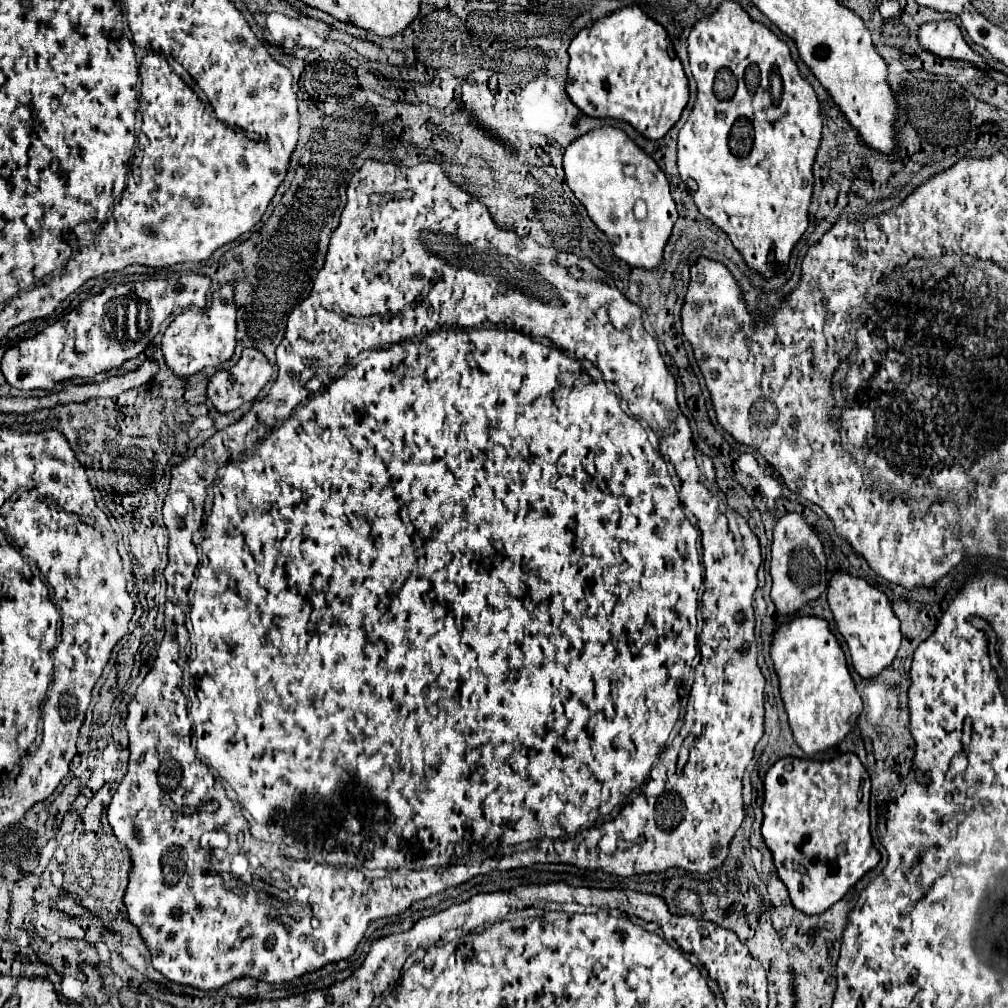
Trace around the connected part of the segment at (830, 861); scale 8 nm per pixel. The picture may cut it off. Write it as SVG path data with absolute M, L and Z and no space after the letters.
M844 753L830 763L784 757L764 777L762 835L774 855L778 877L788 887L792 905L804 915L822 915L838 903L848 889L880 863L880 853L870 835L870 777L854 753Z

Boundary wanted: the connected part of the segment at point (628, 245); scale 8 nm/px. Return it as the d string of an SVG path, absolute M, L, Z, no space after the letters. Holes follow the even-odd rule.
M600 127L574 139L564 151L564 173L570 191L586 207L590 219L612 243L616 257L632 267L654 269L678 219L670 183L658 163L622 129ZM636 203L646 203L646 217L636 217Z

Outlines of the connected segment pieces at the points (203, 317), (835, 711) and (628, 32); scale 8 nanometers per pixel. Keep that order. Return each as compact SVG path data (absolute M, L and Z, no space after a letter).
M220 287L212 295L212 307L180 313L162 337L162 351L174 375L190 377L210 365L220 365L234 355L236 349L236 303L232 287Z
M796 617L776 627L772 661L798 747L806 755L818 755L842 743L862 713L862 699L848 671L844 651L828 623L818 617Z
M638 7L618 9L584 27L570 43L568 85L572 103L588 117L628 121L648 139L662 139L688 103L688 79L678 57L668 53L666 29Z

